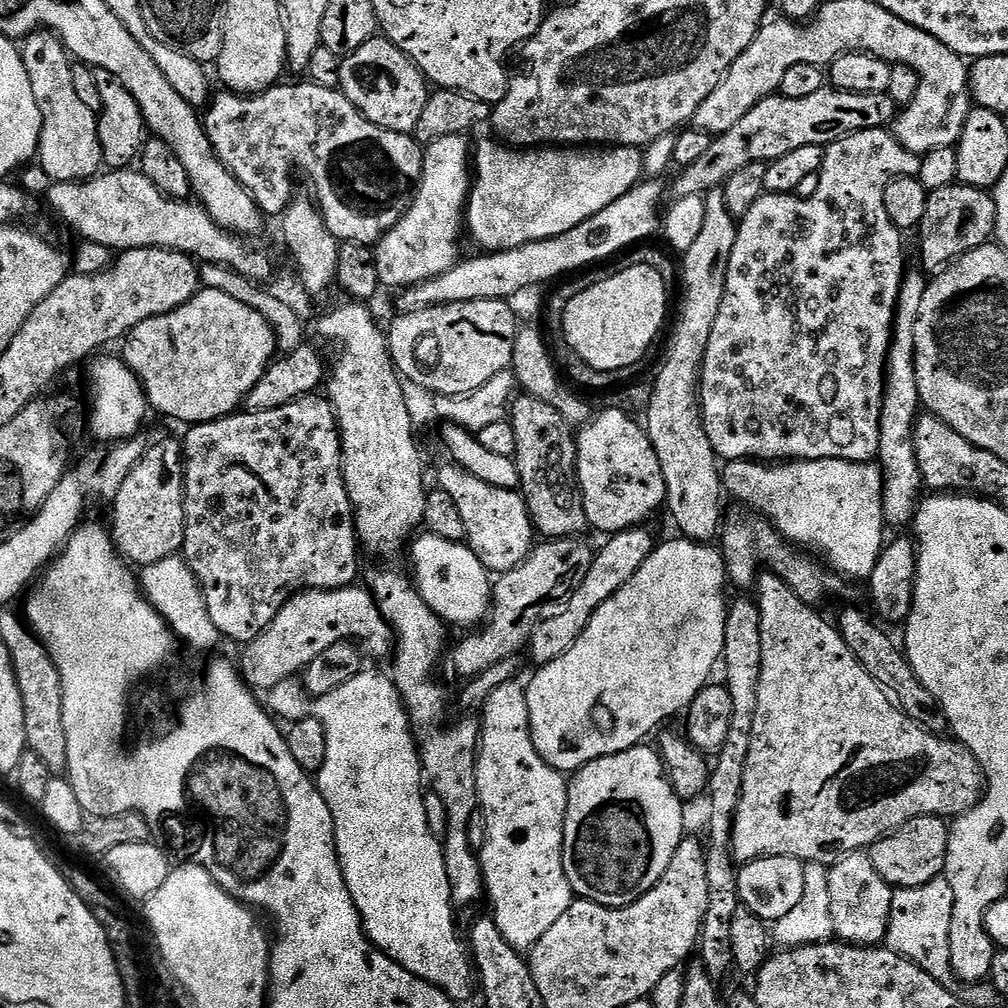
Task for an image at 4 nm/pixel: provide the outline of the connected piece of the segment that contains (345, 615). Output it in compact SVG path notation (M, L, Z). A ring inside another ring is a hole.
M360 587L297 591L278 610L268 629L243 645L238 671L244 683L267 694L282 682L299 677L324 651L340 641L355 642L368 656L387 657L394 648L392 629L382 618L371 591Z

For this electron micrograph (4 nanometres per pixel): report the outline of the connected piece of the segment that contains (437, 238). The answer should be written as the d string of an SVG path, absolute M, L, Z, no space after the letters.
M467 135L447 136L424 148L424 166L416 194L412 197L412 205L406 210L404 217L374 245L377 278L385 289L412 288L415 284L421 284L430 278L438 278L438 274L446 274L446 270L460 263L460 235L463 237L466 232L468 193L472 190L474 179L474 172L470 167L468 140Z

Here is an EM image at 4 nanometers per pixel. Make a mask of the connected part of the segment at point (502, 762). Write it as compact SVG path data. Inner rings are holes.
M509 682L498 686L482 709L480 751L476 754L476 785L479 807L486 818L486 846L478 850L480 869L484 875L484 891L487 903L492 903L491 915L496 921L502 938L510 946L531 950L566 914L574 893L564 869L564 823L568 805L568 780L565 773L552 768L534 750L528 717L528 694L519 683Z

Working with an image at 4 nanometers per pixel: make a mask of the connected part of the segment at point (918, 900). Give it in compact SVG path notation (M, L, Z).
M936 877L924 886L897 889L891 900L888 918L888 946L893 952L914 961L944 988L953 989L958 977L950 962L950 921L953 918L954 894L947 879Z

